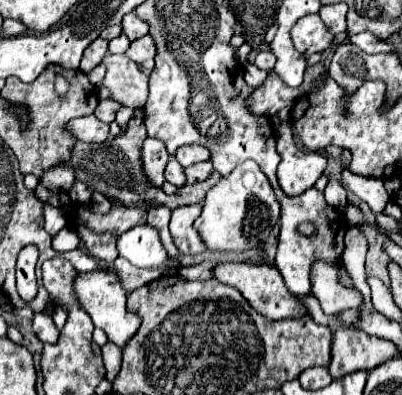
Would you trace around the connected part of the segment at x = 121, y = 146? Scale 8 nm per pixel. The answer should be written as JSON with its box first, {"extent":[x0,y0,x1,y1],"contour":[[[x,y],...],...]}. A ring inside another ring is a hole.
{"extent":[63,119,221,209],"contour":[[[131,119],[127,123],[127,129],[121,129],[117,137],[109,137],[103,143],[83,143],[75,141],[71,149],[71,157],[63,163],[63,167],[71,167],[75,171],[75,181],[83,181],[101,195],[105,195],[113,205],[123,205],[123,207],[137,207],[137,209],[153,209],[153,207],[167,207],[175,209],[181,205],[191,205],[191,203],[201,203],[205,199],[205,193],[221,179],[217,171],[211,173],[209,179],[195,183],[195,185],[185,185],[179,189],[175,195],[167,195],[161,187],[151,185],[147,175],[143,173],[143,157],[141,157],[141,145],[147,139],[147,131],[141,119]],[[133,165],[135,175],[133,175]]]}

